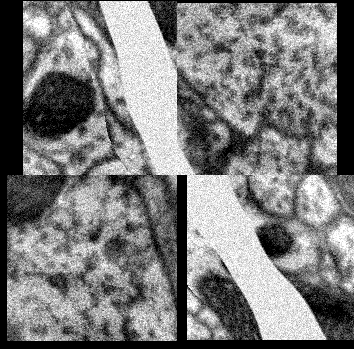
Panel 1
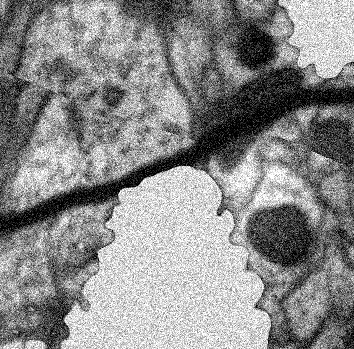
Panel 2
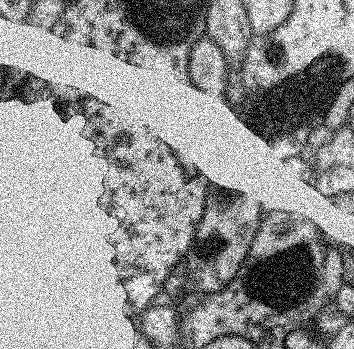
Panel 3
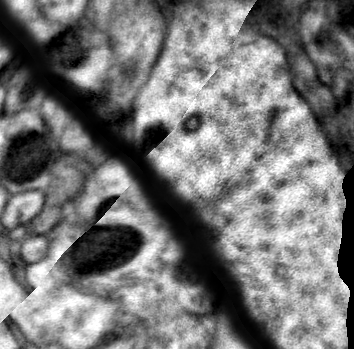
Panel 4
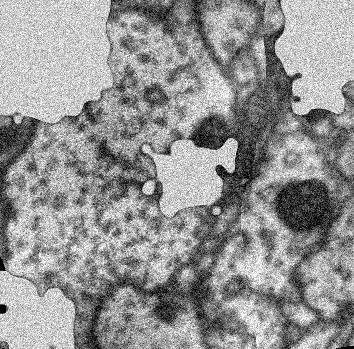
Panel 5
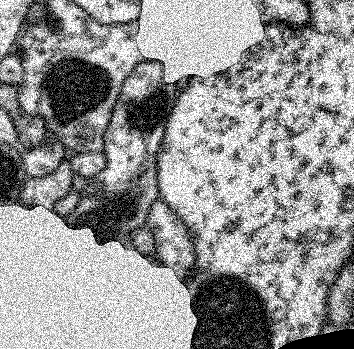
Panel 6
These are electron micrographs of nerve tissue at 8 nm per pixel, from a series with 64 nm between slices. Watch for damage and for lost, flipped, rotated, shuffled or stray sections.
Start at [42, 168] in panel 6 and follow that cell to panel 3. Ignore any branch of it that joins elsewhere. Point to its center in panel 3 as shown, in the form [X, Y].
[342, 179]

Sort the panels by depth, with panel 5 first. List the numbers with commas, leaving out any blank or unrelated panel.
5, 4, 2, 1, 3, 6

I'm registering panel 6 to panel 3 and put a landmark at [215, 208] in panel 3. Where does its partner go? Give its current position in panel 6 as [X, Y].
[149, 160]

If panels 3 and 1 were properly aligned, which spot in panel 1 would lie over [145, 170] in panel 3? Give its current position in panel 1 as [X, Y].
[27, 309]

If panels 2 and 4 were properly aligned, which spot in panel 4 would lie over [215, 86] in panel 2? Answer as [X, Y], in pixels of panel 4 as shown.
[107, 85]

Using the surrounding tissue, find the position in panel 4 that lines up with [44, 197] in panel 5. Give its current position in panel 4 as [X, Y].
[317, 214]

